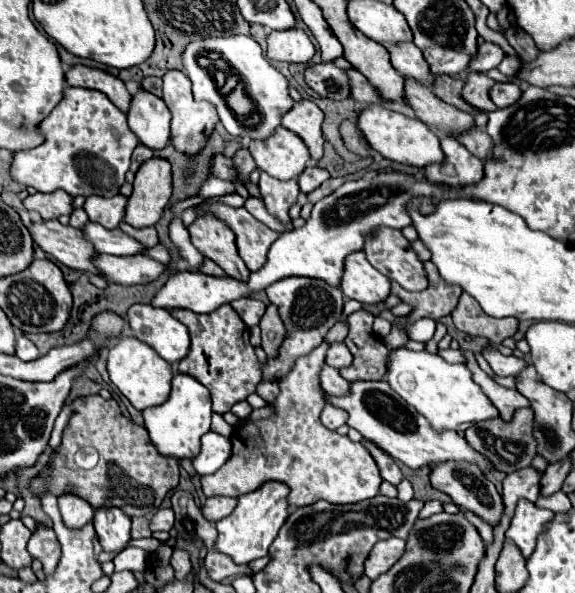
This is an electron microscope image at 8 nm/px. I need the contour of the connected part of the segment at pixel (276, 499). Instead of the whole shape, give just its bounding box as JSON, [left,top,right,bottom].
[215,480,291,564]

